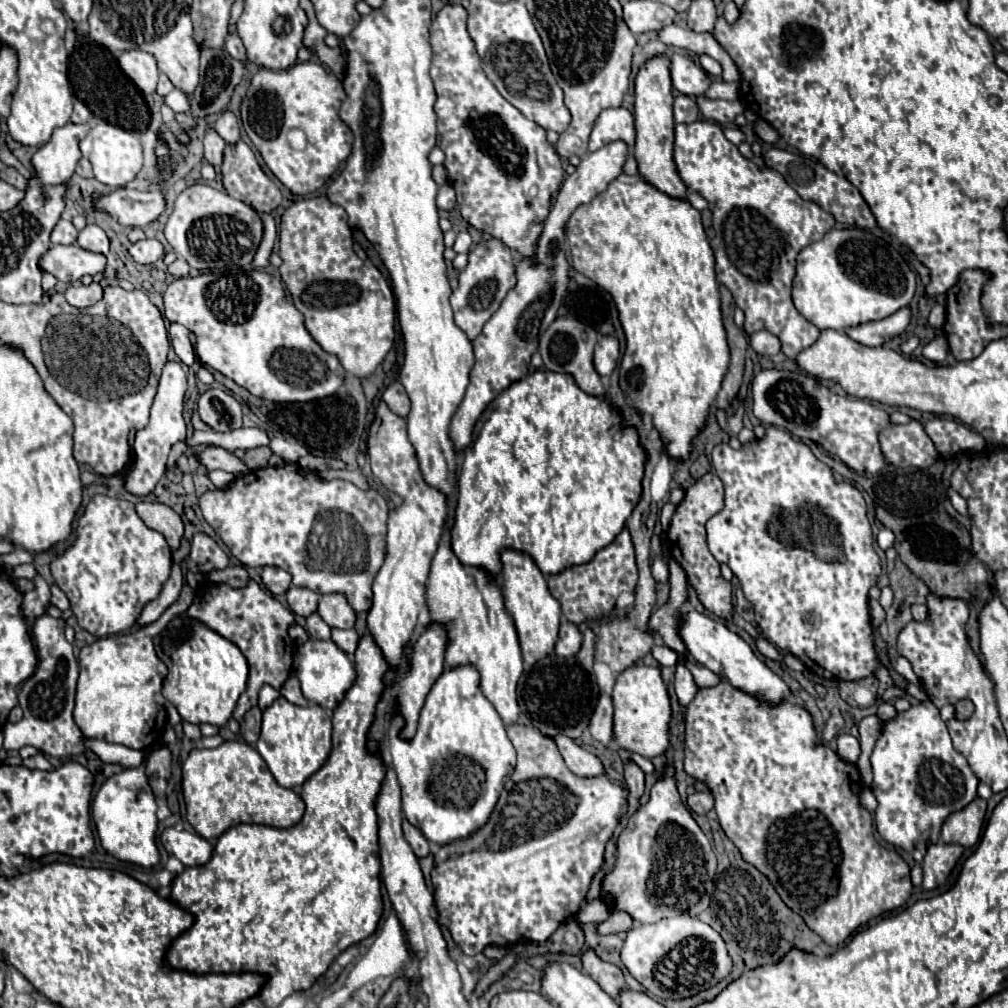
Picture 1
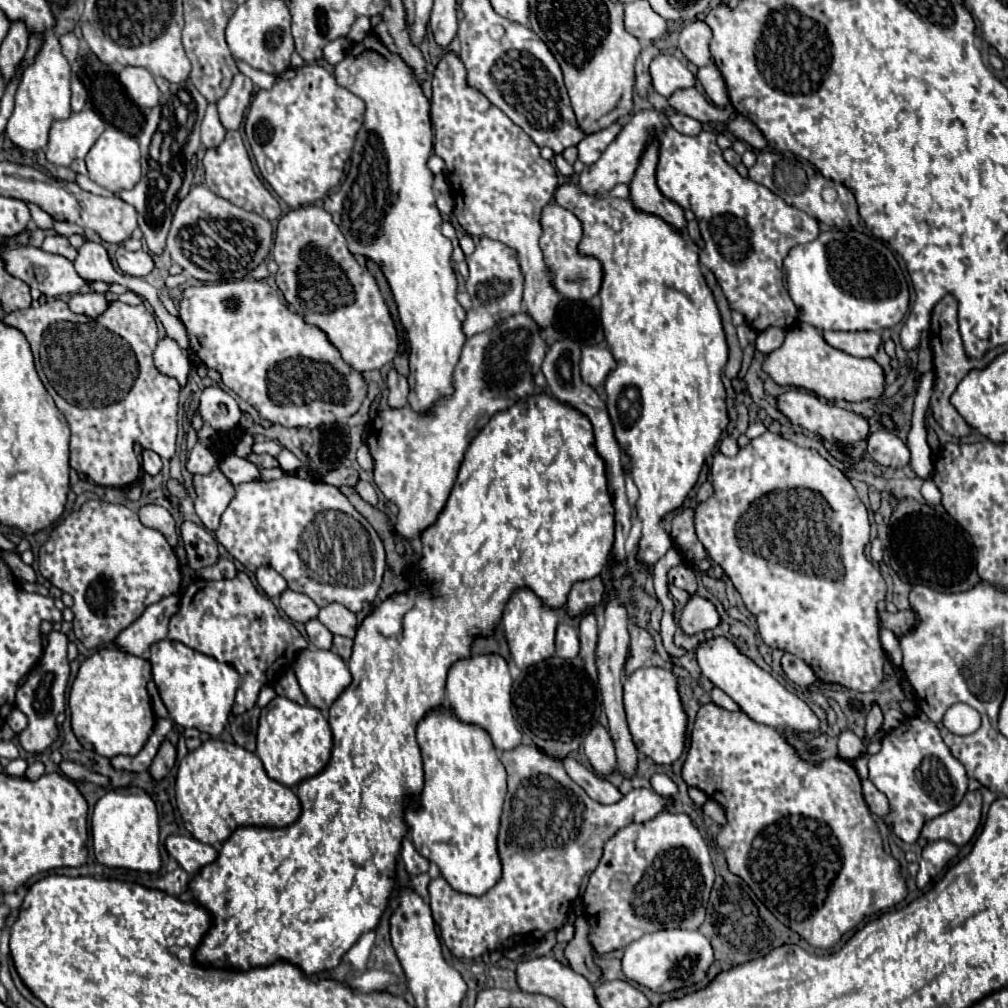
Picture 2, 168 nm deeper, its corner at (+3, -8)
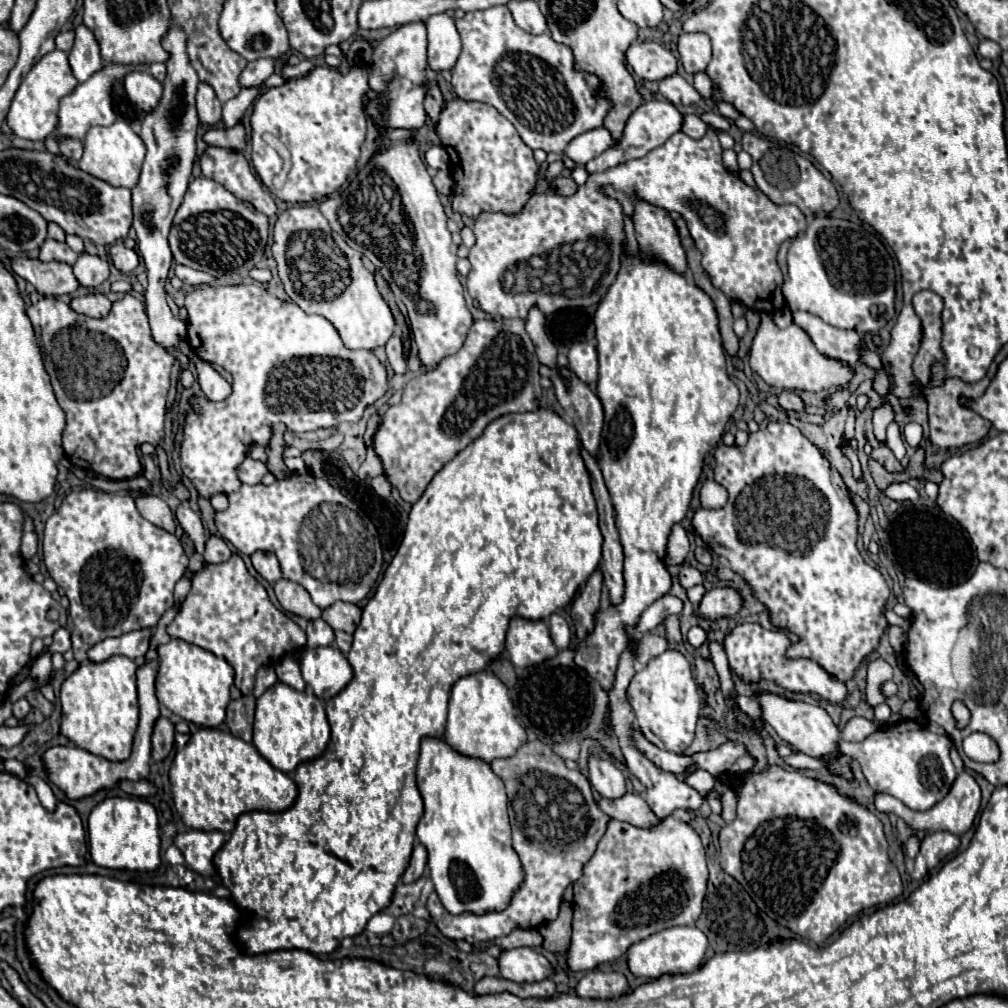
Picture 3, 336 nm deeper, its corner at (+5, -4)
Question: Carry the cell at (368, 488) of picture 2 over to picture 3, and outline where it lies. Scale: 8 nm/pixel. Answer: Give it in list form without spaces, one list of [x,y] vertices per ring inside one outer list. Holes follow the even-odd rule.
[[[384,476],[372,478],[372,480],[370,480],[370,486],[372,486],[372,490],[374,490],[380,498],[388,498],[388,496],[390,496],[390,484],[388,484],[388,480],[386,480]]]

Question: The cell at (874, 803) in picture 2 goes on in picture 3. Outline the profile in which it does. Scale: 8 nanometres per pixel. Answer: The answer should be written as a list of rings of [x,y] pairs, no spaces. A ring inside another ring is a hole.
[[[960,772],[958,778],[956,778],[956,784],[952,786],[952,792],[948,792],[948,796],[940,804],[932,806],[926,812],[910,810],[908,806],[904,806],[902,802],[898,802],[898,798],[894,798],[890,794],[884,794],[884,792],[876,792],[874,804],[876,804],[876,808],[880,812],[884,812],[884,814],[896,814],[898,818],[902,818],[914,832],[946,830],[946,832],[952,832],[956,836],[962,836],[972,826],[972,822],[974,822],[974,818],[978,814],[978,808],[980,808],[980,786],[978,786],[978,782],[968,772]]]

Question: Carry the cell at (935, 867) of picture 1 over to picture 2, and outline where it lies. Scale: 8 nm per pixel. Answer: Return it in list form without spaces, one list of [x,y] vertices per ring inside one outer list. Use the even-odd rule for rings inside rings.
[[[938,840],[928,844],[920,856],[920,870],[915,878],[918,888],[925,888],[946,868],[946,864],[958,854],[958,848],[948,840]]]

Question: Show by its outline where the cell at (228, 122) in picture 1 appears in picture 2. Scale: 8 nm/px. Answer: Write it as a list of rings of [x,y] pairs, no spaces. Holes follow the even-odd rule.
[[[244,74],[234,76],[232,86],[224,94],[224,98],[218,100],[220,120],[222,120],[226,130],[240,128],[242,118],[244,118],[244,110],[248,108],[250,100],[252,100],[252,92],[254,92],[254,84],[248,76],[244,76]]]

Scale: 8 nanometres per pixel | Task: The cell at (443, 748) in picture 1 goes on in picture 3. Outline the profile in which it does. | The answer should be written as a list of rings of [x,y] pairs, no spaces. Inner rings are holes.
[[[424,736],[422,752],[418,760],[418,788],[424,798],[424,816],[418,822],[416,836],[422,846],[428,850],[428,868],[430,878],[434,882],[434,890],[438,892],[444,908],[452,914],[460,912],[490,912],[506,908],[512,892],[524,880],[524,872],[520,860],[512,848],[510,824],[508,824],[508,798],[504,782],[486,760],[464,756],[456,752],[444,738]]]

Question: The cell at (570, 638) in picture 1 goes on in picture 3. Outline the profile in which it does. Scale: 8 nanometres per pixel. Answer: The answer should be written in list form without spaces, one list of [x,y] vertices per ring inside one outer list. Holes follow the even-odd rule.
[[[552,614],[552,616],[548,618],[548,624],[550,624],[550,634],[552,634],[552,640],[554,640],[556,648],[558,648],[558,650],[568,648],[568,646],[570,646],[570,640],[572,640],[568,622],[566,622],[560,614]]]

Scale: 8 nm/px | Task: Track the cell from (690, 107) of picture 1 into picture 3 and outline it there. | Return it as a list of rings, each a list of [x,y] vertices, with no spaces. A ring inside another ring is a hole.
[[[684,114],[684,124],[682,124],[682,132],[684,134],[688,134],[690,138],[700,138],[700,136],[704,136],[706,130],[708,130],[708,124],[702,122],[700,116]]]

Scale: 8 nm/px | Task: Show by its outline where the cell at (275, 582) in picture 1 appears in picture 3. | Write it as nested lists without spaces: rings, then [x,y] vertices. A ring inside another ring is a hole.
[[[254,552],[254,554],[250,556],[250,560],[252,560],[252,566],[256,568],[256,572],[258,572],[266,582],[274,584],[274,582],[278,582],[278,580],[282,578],[280,564],[278,564],[278,560],[276,560],[274,554],[270,554],[270,552]]]

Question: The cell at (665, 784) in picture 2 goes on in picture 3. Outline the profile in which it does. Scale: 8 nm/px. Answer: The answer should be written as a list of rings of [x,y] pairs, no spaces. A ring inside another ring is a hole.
[[[700,768],[688,772],[684,782],[688,786],[692,786],[694,790],[698,790],[698,792],[708,792],[708,790],[714,788],[714,776],[710,772],[706,772],[706,770],[700,770]]]

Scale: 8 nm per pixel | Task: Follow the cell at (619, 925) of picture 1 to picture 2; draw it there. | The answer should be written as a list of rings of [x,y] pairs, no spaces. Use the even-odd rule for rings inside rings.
[[[578,916],[574,920],[574,938],[564,948],[564,956],[574,972],[582,974],[588,982],[598,982],[602,972],[592,960],[592,946],[586,936],[588,936],[588,922],[582,916]]]

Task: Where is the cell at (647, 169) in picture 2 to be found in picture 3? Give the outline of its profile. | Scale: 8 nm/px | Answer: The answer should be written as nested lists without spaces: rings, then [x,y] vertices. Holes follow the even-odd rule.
[[[636,200],[632,222],[636,226],[638,244],[644,258],[664,260],[670,268],[676,268],[676,272],[680,274],[688,270],[686,252],[680,244],[678,230],[668,210],[648,204],[644,200]]]

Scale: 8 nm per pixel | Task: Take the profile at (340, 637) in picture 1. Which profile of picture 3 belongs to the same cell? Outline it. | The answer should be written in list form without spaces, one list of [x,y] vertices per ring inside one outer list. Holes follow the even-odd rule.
[[[336,630],[334,634],[336,634],[336,646],[338,646],[338,650],[340,650],[342,654],[348,654],[348,650],[350,650],[350,646],[352,646],[352,634],[346,634],[346,632],[342,632],[342,630]]]

